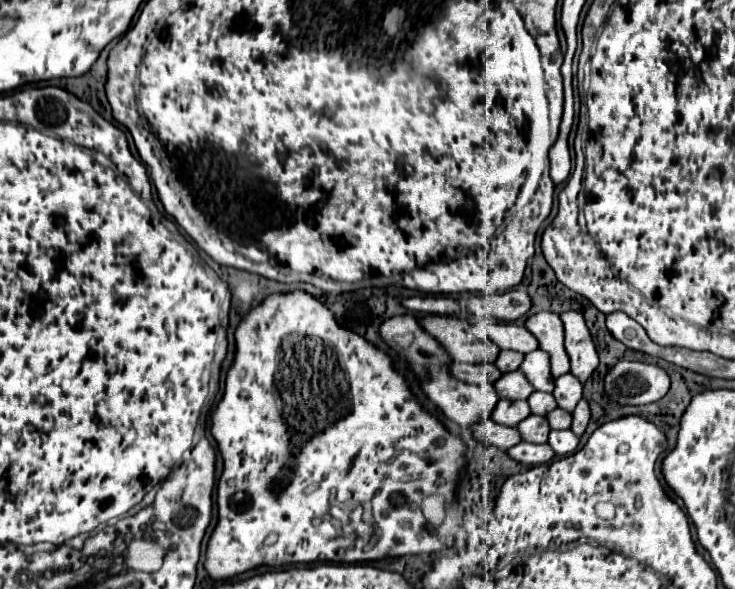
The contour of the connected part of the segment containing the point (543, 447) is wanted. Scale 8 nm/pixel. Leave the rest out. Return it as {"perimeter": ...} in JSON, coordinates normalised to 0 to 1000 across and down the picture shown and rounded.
{"perimeter":[[[707,750],[691,764],[691,774],[713,791],[729,791],[729,788],[743,788],[746,781],[754,778],[754,767],[746,754],[718,754]]]}

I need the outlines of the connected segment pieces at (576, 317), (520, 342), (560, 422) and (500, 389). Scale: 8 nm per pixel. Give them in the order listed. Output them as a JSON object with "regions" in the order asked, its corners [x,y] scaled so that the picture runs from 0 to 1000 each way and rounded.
{"regions":[[[[767,530],[762,540],[767,547],[767,591],[776,608],[776,632],[789,649],[797,649],[797,642],[814,621],[814,601],[795,537],[786,530]]],[[[680,547],[639,550],[634,564],[650,577],[667,574],[680,594],[699,594],[716,601],[732,591],[729,574],[718,567],[713,553],[702,553],[702,550],[680,550]]],[[[762,693],[746,699],[743,710],[746,710],[746,720],[748,720],[751,730],[770,730],[770,727],[773,727],[773,716],[778,716],[776,699],[767,699],[767,696],[762,696]]],[[[702,628],[702,632],[688,632],[683,635],[675,649],[672,659],[678,666],[680,676],[688,679],[716,679],[718,669],[724,669],[724,655],[718,652],[718,645]]]]}

